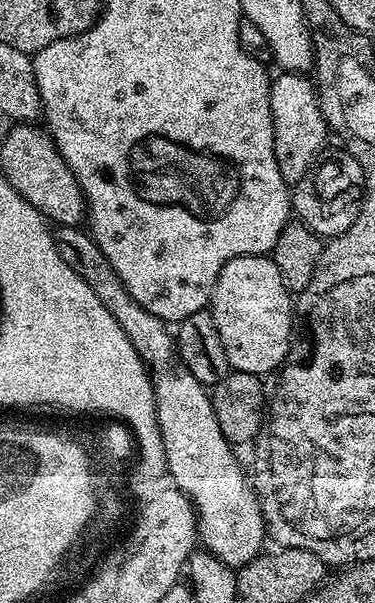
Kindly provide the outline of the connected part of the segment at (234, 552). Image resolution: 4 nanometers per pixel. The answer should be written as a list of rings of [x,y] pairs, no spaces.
[[[58,226],[53,229],[56,250],[88,286],[104,302],[104,310],[120,322],[124,334],[132,342],[132,346],[142,356],[142,363],[146,365],[151,380],[154,382],[154,401],[156,402],[156,418],[160,426],[160,438],[164,442],[164,454],[166,455],[166,472],[171,476],[173,487],[183,493],[194,504],[194,510],[198,518],[198,540],[205,551],[210,552],[220,562],[232,569],[239,569],[248,562],[252,562],[263,551],[262,543],[267,543],[268,533],[266,523],[262,517],[262,508],[258,505],[258,494],[254,491],[248,472],[242,469],[240,461],[234,457],[235,449],[220,434],[220,424],[216,422],[214,413],[214,401],[207,385],[200,383],[182,365],[182,359],[178,356],[176,336],[168,329],[167,321],[156,318],[156,314],[148,314],[134,298],[128,294],[124,282],[112,270],[112,262],[104,258],[104,250],[100,250],[89,231],[78,226]]]

